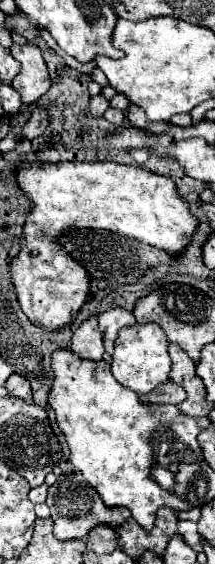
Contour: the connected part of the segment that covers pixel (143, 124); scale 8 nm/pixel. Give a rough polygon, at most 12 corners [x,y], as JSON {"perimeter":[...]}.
{"perimeter":[[130,105],[128,119],[138,129],[150,129],[146,119],[140,107]]}

